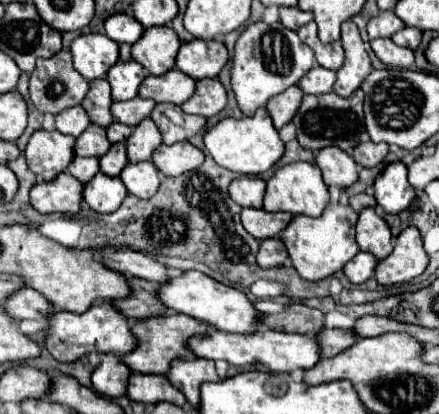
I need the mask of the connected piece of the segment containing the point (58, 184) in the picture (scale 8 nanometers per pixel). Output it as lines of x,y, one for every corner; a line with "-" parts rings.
67,171
53,181
43,181
31,187
31,205
39,213
67,213
77,215
83,201
83,185

